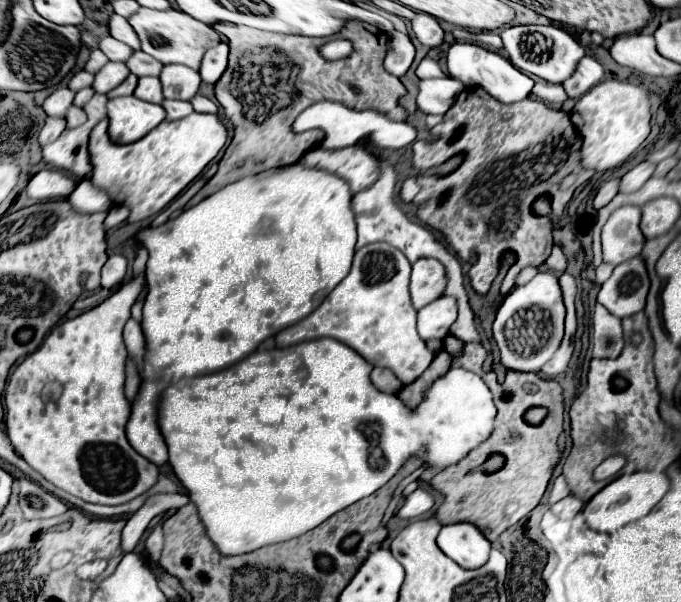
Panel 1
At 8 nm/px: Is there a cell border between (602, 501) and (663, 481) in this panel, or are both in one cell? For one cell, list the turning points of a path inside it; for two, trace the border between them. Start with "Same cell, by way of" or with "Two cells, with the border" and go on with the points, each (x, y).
Same cell, by way of (610, 493)

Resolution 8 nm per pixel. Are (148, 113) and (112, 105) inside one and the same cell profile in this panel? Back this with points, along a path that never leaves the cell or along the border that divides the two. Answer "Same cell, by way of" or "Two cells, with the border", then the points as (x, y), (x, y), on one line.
Same cell, by way of (130, 112)

